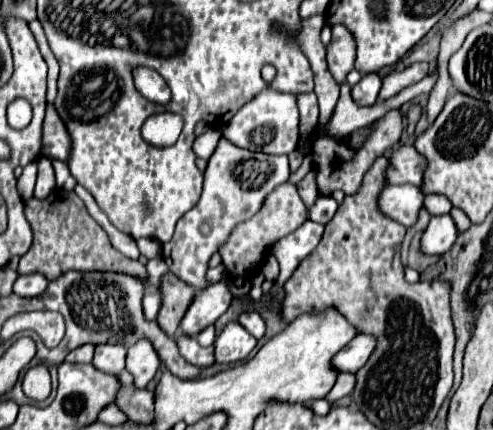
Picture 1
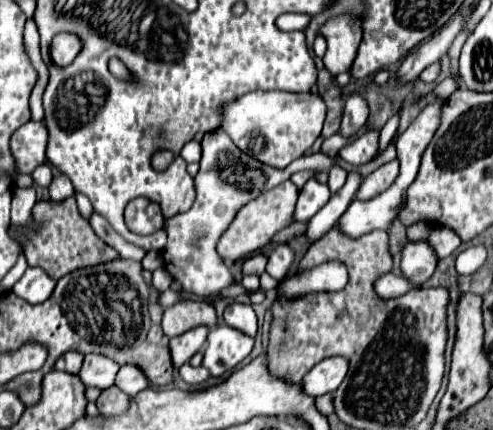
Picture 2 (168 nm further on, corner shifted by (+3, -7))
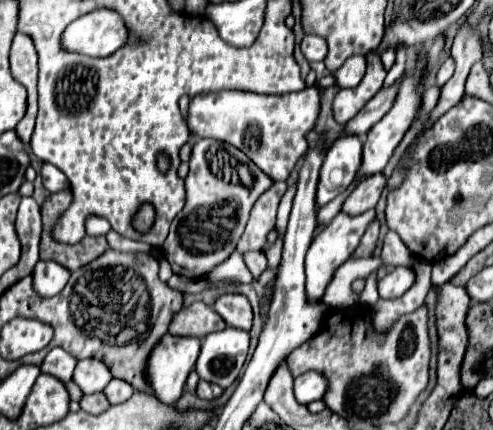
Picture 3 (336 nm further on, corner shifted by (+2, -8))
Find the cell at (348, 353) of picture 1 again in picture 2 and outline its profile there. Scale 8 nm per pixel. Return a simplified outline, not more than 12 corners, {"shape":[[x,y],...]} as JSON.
{"shape":[[323,359],[303,377],[311,397],[339,389],[349,361]]}

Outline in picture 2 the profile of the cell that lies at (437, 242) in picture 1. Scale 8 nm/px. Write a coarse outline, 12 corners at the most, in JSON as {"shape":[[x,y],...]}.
{"shape":[[427,239],[403,249],[403,275],[421,287],[435,273],[437,253]]}

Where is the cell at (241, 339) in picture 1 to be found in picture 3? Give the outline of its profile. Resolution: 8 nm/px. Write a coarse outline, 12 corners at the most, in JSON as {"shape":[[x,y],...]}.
{"shape":[[212,332],[196,362],[200,380],[228,388],[248,354],[248,332]]}

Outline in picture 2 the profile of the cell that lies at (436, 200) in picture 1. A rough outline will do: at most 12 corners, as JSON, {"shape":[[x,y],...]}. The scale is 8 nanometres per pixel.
{"shape":[[417,221],[407,227],[409,241],[429,237],[431,223]]}

